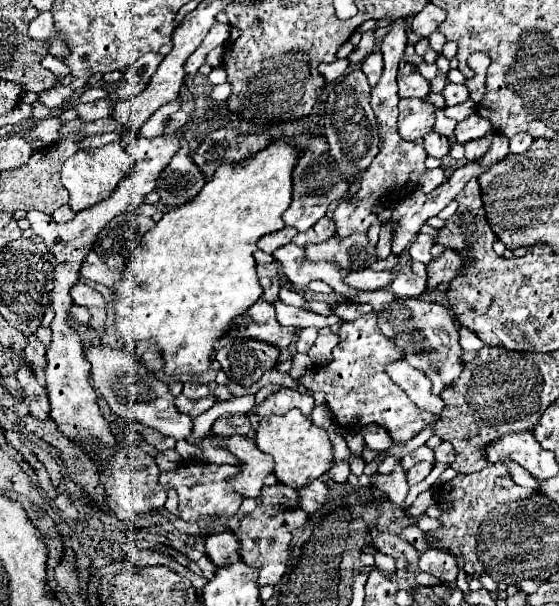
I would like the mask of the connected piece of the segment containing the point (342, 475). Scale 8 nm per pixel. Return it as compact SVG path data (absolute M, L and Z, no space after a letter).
M333 463L329 469L329 477L335 481L347 481L349 477L349 463Z

